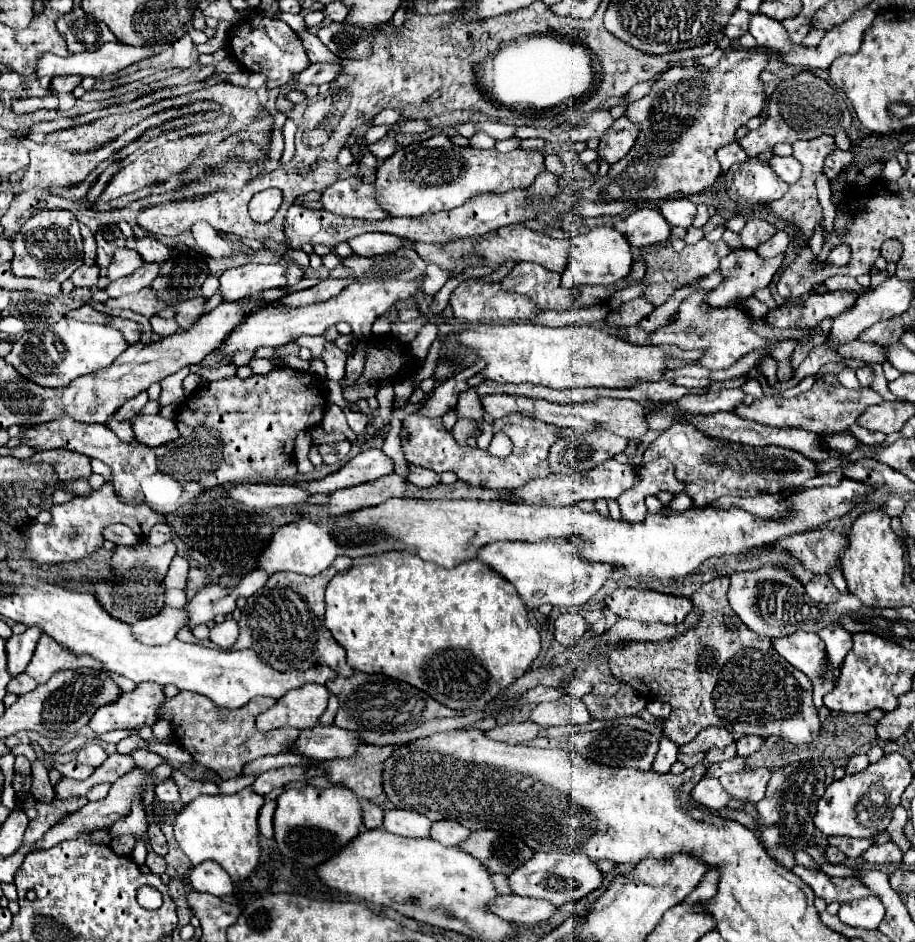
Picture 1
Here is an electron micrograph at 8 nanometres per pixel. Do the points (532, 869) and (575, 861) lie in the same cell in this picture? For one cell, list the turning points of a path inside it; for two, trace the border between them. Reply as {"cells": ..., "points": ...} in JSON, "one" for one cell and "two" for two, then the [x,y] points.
{"cells":"one","points":[[565,857]]}

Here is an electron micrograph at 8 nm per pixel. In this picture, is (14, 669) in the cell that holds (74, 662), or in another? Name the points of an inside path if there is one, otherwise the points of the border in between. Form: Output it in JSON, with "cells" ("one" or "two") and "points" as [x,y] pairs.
{"cells":"two","points":[[24,672],[27,664],[31,661],[37,647],[37,642],[44,633]]}

